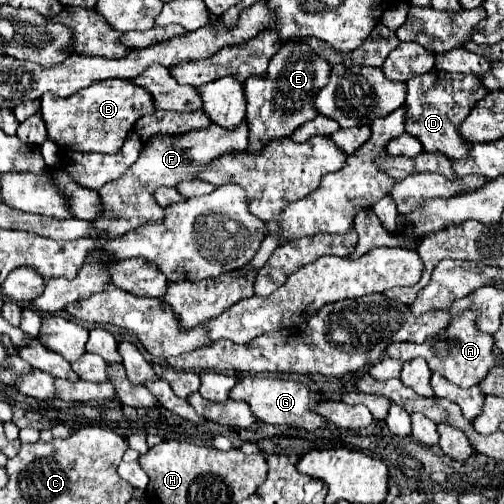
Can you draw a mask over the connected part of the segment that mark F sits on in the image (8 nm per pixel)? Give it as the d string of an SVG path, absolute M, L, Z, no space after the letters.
M242 121L234 131L222 129L220 125L208 125L206 129L192 129L188 133L182 133L178 137L154 137L144 143L140 157L136 159L136 165L124 173L124 177L104 185L104 189L98 189L98 195L102 199L104 213L92 221L96 229L104 229L108 233L108 239L122 237L128 231L138 229L144 223L160 223L164 209L156 203L154 193L158 187L176 187L180 181L196 179L198 173L202 173L202 167L212 163L216 157L222 157L224 153L244 151L248 145L248 125Z

